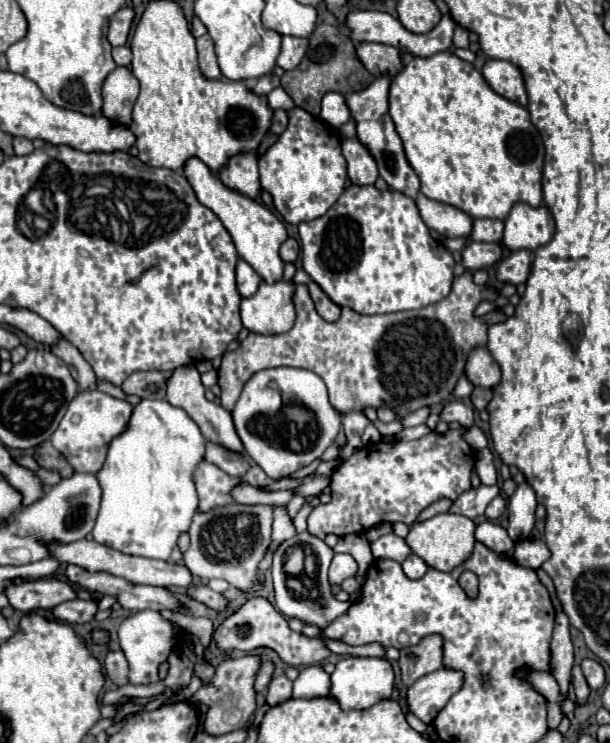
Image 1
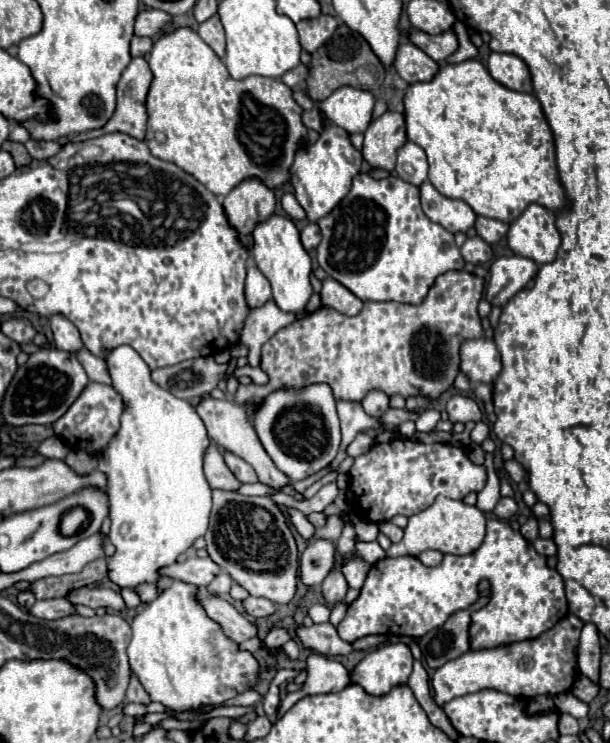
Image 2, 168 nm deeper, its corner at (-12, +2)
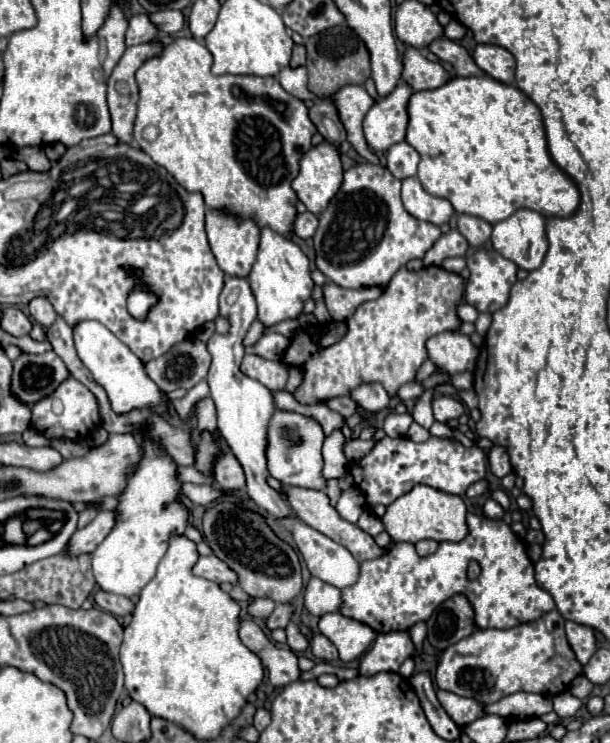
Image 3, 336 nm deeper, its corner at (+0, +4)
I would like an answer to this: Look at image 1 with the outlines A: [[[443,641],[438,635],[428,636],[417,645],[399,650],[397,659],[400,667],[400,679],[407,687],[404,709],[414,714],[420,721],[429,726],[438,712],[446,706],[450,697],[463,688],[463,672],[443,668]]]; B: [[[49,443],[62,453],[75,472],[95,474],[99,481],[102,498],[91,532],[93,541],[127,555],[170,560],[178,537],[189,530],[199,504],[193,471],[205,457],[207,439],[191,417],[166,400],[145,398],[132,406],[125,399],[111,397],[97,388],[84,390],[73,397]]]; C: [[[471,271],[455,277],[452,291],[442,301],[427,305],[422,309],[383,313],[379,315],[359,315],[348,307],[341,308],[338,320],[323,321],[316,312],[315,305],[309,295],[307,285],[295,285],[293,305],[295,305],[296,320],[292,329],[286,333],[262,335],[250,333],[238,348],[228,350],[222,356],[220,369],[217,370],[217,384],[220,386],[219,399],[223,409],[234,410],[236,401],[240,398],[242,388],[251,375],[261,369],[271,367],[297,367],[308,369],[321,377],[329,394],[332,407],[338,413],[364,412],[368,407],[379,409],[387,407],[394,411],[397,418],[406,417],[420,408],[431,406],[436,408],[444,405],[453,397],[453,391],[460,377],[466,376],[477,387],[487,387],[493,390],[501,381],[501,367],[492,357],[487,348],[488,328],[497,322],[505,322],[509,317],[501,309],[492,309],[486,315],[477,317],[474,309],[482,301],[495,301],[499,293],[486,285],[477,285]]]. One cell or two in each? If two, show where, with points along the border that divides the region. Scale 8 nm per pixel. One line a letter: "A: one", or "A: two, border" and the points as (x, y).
A: two, border (442, 668), (440, 667), (424, 674), (409, 688)
B: two, border (134, 406), (128, 417), (127, 427), (109, 442), (104, 462), (94, 473)
C: two, border (486, 346), (477, 346), (467, 356), (464, 366), (465, 375)

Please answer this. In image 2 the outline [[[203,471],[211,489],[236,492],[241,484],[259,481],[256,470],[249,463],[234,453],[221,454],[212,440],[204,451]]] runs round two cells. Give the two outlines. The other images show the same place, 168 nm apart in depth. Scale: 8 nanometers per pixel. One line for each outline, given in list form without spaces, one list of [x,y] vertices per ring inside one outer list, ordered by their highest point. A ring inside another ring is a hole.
[[[212,440],[204,451],[203,471],[211,489],[236,492],[241,486],[240,480],[225,465],[224,456],[218,451],[217,443]]]
[[[226,452],[223,456],[225,465],[232,471],[232,474],[236,476],[236,479],[240,480],[241,484],[253,484],[259,481],[256,470],[244,461],[244,459],[229,452]]]

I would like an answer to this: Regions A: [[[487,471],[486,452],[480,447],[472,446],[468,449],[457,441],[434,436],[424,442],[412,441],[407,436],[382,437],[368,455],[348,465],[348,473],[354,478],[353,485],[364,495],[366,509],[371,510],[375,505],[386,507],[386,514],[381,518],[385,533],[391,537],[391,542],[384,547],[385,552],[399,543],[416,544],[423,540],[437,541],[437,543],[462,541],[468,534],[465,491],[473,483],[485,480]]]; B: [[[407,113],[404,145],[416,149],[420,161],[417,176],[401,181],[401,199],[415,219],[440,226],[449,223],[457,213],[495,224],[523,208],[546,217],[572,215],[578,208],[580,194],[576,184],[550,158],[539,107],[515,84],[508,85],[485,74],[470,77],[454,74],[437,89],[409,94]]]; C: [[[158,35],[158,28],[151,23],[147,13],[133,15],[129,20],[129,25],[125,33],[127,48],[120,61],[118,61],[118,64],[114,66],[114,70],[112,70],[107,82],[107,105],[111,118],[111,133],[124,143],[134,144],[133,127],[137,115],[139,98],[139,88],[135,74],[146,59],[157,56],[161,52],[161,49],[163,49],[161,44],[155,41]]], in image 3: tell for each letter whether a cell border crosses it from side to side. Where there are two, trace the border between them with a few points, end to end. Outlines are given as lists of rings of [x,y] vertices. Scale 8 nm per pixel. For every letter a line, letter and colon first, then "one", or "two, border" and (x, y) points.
A: two, border (463, 497), (426, 484), (418, 484), (410, 492), (398, 496), (386, 507)
B: two, border (417, 176), (416, 178), (427, 192), (445, 198), (455, 212)
C: two, border (154, 41), (142, 42), (127, 47)

